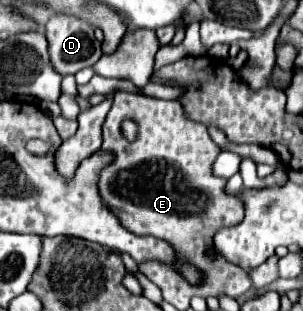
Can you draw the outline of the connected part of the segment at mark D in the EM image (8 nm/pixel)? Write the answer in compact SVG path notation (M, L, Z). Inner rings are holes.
M52 16L46 22L46 38L52 66L62 76L76 74L102 56L92 24L74 16Z

